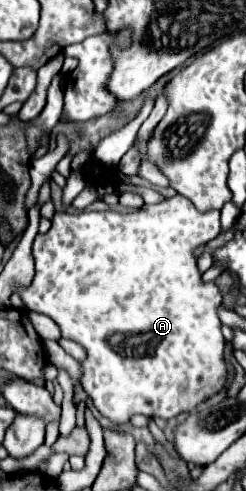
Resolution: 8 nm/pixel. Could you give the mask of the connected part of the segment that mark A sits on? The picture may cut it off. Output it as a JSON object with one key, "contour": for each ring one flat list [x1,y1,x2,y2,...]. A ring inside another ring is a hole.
{"contour":[[174,195,172,199,166,199,156,205,144,205,138,211,130,213,118,213,118,211,82,211,82,213,64,213,56,211,52,217,52,227,44,235,36,235,32,253,36,261,36,275,34,281,28,289,20,289,18,295,24,299,26,307,36,313,44,313,50,319,56,321,56,325,62,331,62,337,72,339,80,343,86,351,86,359,80,361,82,367,82,377,80,385,84,393,88,395,90,403,100,411,102,417,110,419,114,425,124,425,130,423,132,415,150,415,150,417,162,417,162,419,172,419,178,417,184,411,192,411,212,395,216,395,224,385,228,377,228,369,224,363,224,337,220,331,220,319,218,319,218,307,222,303,222,293,214,281,204,283,202,273,198,271,194,249,212,241,220,233,220,211,208,211,200,213,186,197]]}

